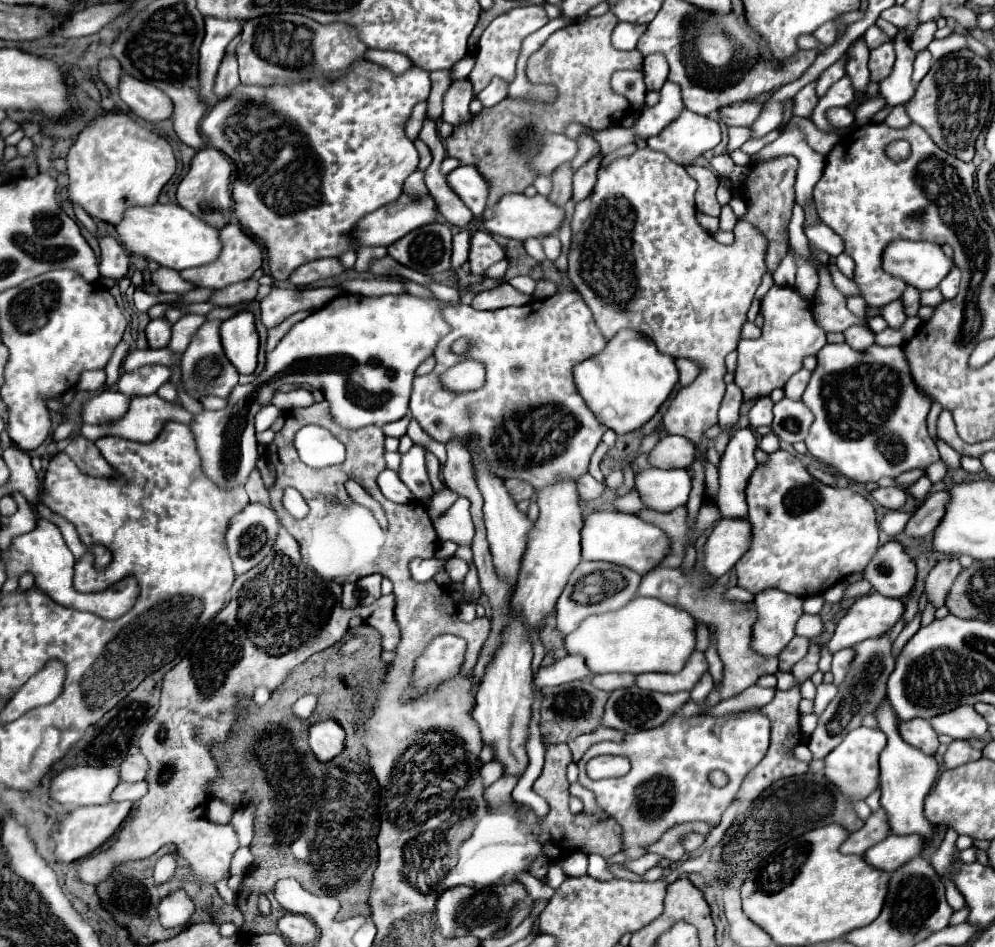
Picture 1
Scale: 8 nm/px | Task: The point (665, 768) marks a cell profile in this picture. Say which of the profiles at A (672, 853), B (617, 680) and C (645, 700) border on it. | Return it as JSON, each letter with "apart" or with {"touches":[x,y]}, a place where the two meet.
{"A":{"touches":[678,824]},"B":"apart","C":{"touches":[653,727]}}

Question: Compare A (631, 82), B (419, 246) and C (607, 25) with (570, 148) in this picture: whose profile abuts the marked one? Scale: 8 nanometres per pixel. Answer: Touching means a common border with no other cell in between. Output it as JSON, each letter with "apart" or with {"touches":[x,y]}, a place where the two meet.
{"A":"apart","B":"apart","C":{"touches":[538,150]}}

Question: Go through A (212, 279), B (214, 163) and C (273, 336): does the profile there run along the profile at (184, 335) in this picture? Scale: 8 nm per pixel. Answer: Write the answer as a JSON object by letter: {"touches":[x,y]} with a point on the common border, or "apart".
{"A":"apart","B":"apart","C":"apart"}

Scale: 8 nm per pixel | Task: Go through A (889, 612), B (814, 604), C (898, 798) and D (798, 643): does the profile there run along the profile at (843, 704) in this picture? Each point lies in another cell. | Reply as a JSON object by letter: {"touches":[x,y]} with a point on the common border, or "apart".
{"A":{"touches":[869,638]},"B":"apart","C":{"touches":[880,704]},"D":"apart"}

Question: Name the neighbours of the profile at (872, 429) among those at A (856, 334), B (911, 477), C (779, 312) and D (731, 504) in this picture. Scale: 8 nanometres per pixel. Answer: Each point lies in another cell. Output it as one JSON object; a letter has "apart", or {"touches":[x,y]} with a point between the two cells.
{"A":{"touches":[855,349]},"B":{"touches":[910,470]},"C":{"touches":[820,348]},"D":"apart"}

